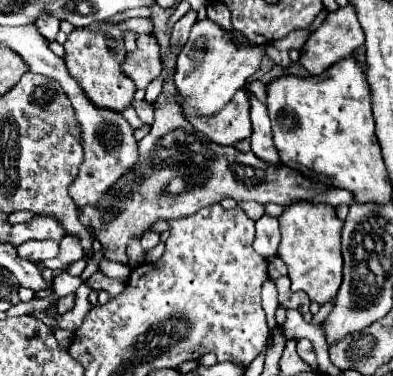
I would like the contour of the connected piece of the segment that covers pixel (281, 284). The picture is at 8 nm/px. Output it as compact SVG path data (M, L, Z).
M276 278L276 288L278 288L278 302L284 308L294 308L300 314L308 314L310 300L304 296L304 292L290 292L290 280L288 278Z

